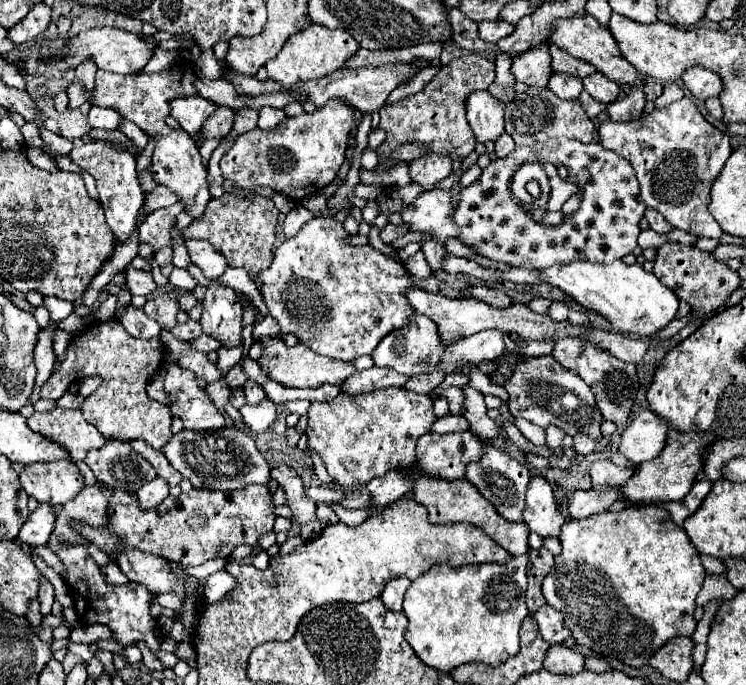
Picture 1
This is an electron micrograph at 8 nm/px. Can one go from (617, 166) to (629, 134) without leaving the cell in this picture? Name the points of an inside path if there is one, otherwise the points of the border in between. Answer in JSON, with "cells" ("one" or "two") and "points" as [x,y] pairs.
{"cells":"two","points":[[598,140],[605,149],[614,151],[619,157],[623,157],[623,159],[626,159],[631,164],[646,208]]}

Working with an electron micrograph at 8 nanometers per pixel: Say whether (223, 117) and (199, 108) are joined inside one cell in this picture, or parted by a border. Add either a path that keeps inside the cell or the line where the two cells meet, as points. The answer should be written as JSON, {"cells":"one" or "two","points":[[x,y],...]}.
{"cells":"two","points":[[204,140],[204,134],[202,134],[204,124],[213,116],[213,113],[215,113],[218,106]]}

